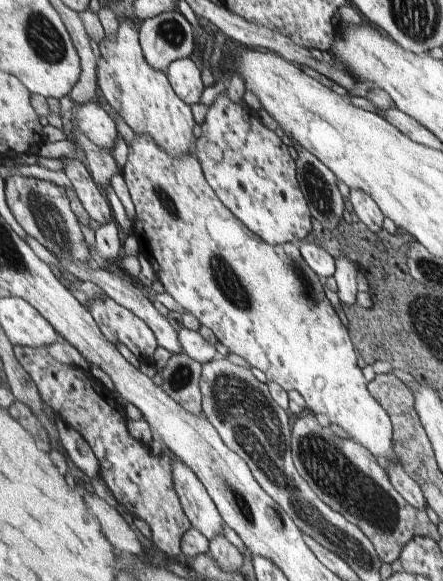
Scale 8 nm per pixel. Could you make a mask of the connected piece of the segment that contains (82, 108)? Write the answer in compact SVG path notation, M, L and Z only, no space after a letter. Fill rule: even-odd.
M87 101L75 109L75 119L79 131L94 145L112 151L117 139L117 129L113 119L93 101Z

